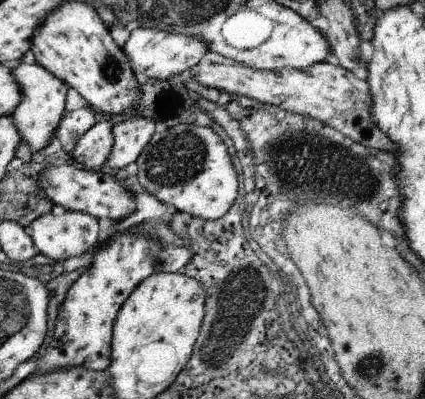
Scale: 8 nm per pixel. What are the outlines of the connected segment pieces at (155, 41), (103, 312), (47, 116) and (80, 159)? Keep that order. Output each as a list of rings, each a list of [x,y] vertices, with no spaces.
[[[135,28],[125,46],[123,52],[127,54],[127,60],[131,62],[131,72],[133,76],[143,74],[145,78],[155,78],[155,80],[165,80],[165,78],[175,78],[183,74],[185,70],[193,68],[199,64],[199,60],[207,54],[207,46],[203,40],[197,40],[193,36],[177,36],[169,32],[157,32],[157,30],[145,30],[145,28]]]
[[[137,228],[113,232],[105,244],[99,244],[93,250],[91,266],[65,292],[65,300],[55,316],[55,326],[51,328],[49,344],[45,344],[43,352],[35,354],[35,372],[31,378],[35,378],[35,374],[47,374],[57,368],[73,368],[79,364],[85,370],[107,370],[115,314],[137,284],[155,274],[153,256],[159,250],[159,244],[149,236],[137,236],[135,232]]]
[[[25,62],[15,64],[15,66],[11,66],[11,74],[15,76],[15,82],[23,88],[23,102],[19,102],[19,106],[15,106],[11,120],[15,122],[15,126],[19,130],[19,138],[23,138],[29,152],[37,154],[51,142],[51,138],[55,136],[55,132],[59,130],[59,126],[63,122],[65,96],[67,96],[69,88],[59,78],[55,78],[55,74],[47,72],[39,64],[25,64]]]
[[[97,122],[91,126],[91,130],[87,130],[87,134],[83,134],[83,138],[79,138],[75,150],[69,152],[69,158],[73,158],[77,164],[83,164],[85,170],[97,170],[99,166],[105,166],[111,146],[115,146],[113,124]]]

